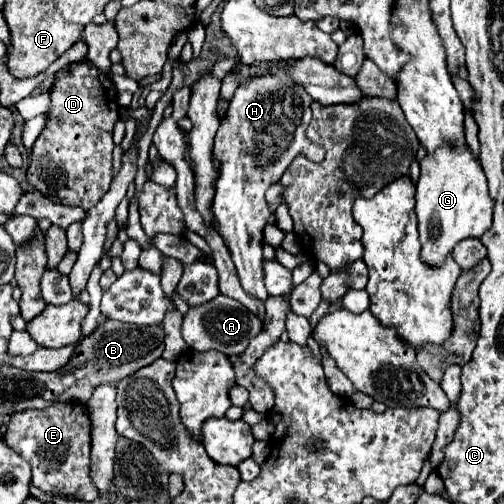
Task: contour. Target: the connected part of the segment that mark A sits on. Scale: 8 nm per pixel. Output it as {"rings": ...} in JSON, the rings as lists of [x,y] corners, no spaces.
{"rings":[[[218,294],[214,300],[208,300],[204,304],[190,306],[182,318],[182,338],[188,344],[188,348],[200,350],[200,352],[218,350],[226,356],[236,356],[244,352],[244,348],[260,332],[260,328],[262,328],[262,322],[256,314],[246,310],[234,298],[228,298],[222,294]]]}

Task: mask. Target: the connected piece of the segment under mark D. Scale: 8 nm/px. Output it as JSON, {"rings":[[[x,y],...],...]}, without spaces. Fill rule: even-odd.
{"rings":[[[88,60],[70,64],[68,74],[52,84],[46,116],[48,122],[32,146],[28,182],[56,204],[90,210],[112,182],[112,130],[120,120],[118,92],[112,78]]]}

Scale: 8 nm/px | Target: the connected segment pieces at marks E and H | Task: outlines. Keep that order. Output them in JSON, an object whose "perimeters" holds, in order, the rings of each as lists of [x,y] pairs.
{"perimeters":[[[[56,402],[44,410],[24,410],[10,416],[4,442],[32,466],[32,484],[50,494],[92,502],[98,488],[90,478],[90,418],[84,404]]],[[[286,70],[248,78],[238,86],[230,100],[230,108],[226,118],[220,122],[214,140],[214,156],[222,162],[222,172],[216,182],[212,210],[218,218],[220,236],[232,254],[244,290],[260,300],[268,298],[262,268],[262,230],[272,216],[264,194],[272,182],[282,178],[284,170],[298,154],[316,164],[322,162],[326,154],[320,144],[306,138],[306,128],[312,120],[310,104],[312,96],[296,84]]]]}

